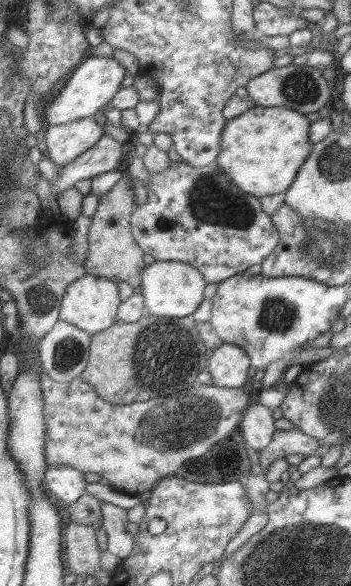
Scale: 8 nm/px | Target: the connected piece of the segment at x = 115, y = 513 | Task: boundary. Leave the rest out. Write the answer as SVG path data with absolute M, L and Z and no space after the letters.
M102 503L104 507L103 525L108 534L108 550L125 560L128 560L134 547L136 547L136 535L128 531L130 519L128 519L128 509L112 505L112 503Z

